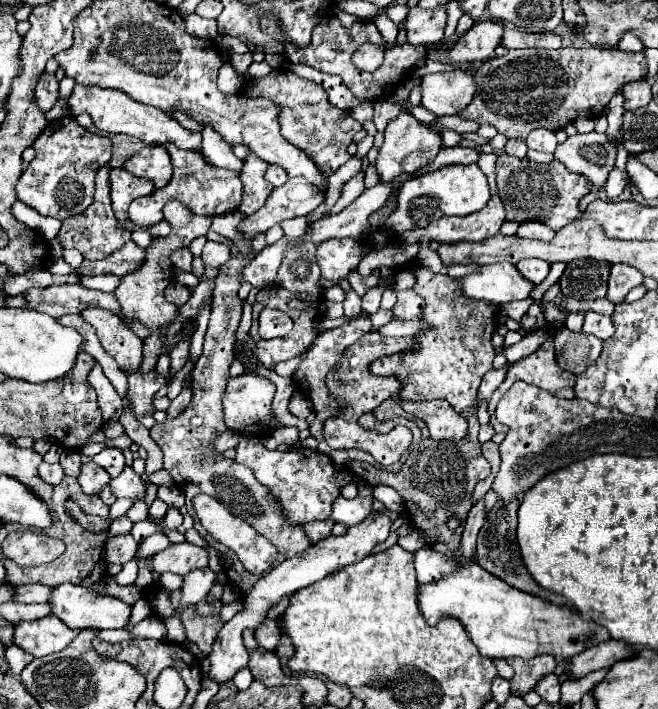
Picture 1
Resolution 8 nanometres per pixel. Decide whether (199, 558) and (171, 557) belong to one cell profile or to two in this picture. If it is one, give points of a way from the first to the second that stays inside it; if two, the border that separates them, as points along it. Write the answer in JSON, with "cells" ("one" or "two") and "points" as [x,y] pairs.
{"cells":"one","points":[[175,553]]}

